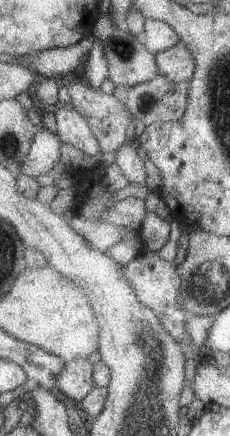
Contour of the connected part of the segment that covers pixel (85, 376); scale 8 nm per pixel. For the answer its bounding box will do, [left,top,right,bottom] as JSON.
[55,359,95,402]

